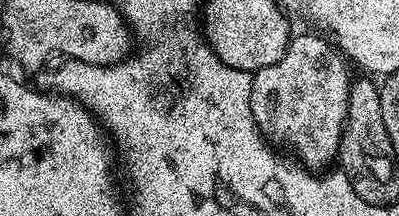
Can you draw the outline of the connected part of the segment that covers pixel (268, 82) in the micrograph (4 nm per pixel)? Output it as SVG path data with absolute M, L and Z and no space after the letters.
M294 34L283 57L253 75L249 98L251 113L262 135L274 144L286 143L294 151L292 154L309 169L325 169L330 166L329 162L336 160L345 128L351 82L346 60L328 38L317 35Z

